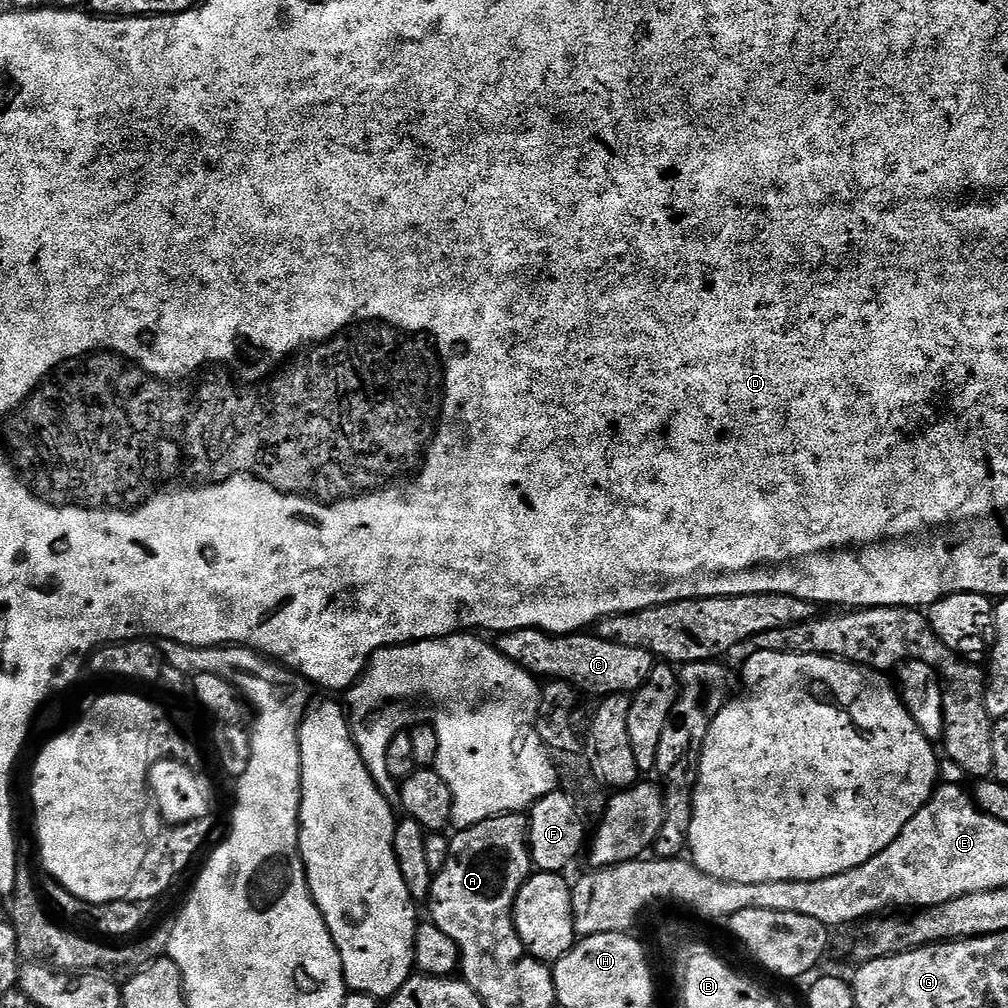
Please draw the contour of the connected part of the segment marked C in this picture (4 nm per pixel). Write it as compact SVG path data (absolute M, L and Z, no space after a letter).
M519 628L509 632L501 632L495 637L494 647L508 660L514 661L519 668L532 673L533 677L548 676L552 680L564 680L573 684L585 694L597 692L597 697L615 696L617 694L632 694L640 685L648 681L654 667L654 657L641 648L622 646L614 642L606 642L601 636L595 634L569 634L567 636L554 636L550 632L542 632L539 628Z

